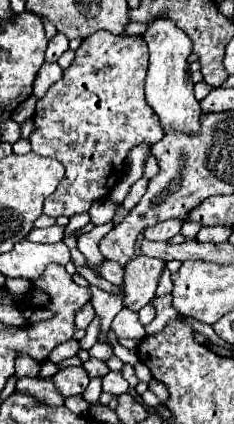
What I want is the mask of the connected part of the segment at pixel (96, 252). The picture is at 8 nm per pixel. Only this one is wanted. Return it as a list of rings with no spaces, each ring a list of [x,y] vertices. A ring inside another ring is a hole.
[[[108,221],[108,223],[104,223],[104,225],[94,227],[90,233],[78,237],[78,241],[76,241],[76,249],[82,251],[82,253],[86,255],[88,263],[90,263],[92,267],[96,267],[98,261],[104,261],[104,257],[102,257],[102,253],[100,253],[100,249],[98,249],[98,243],[100,243],[100,239],[102,239],[112,227],[114,227],[114,223]]]

